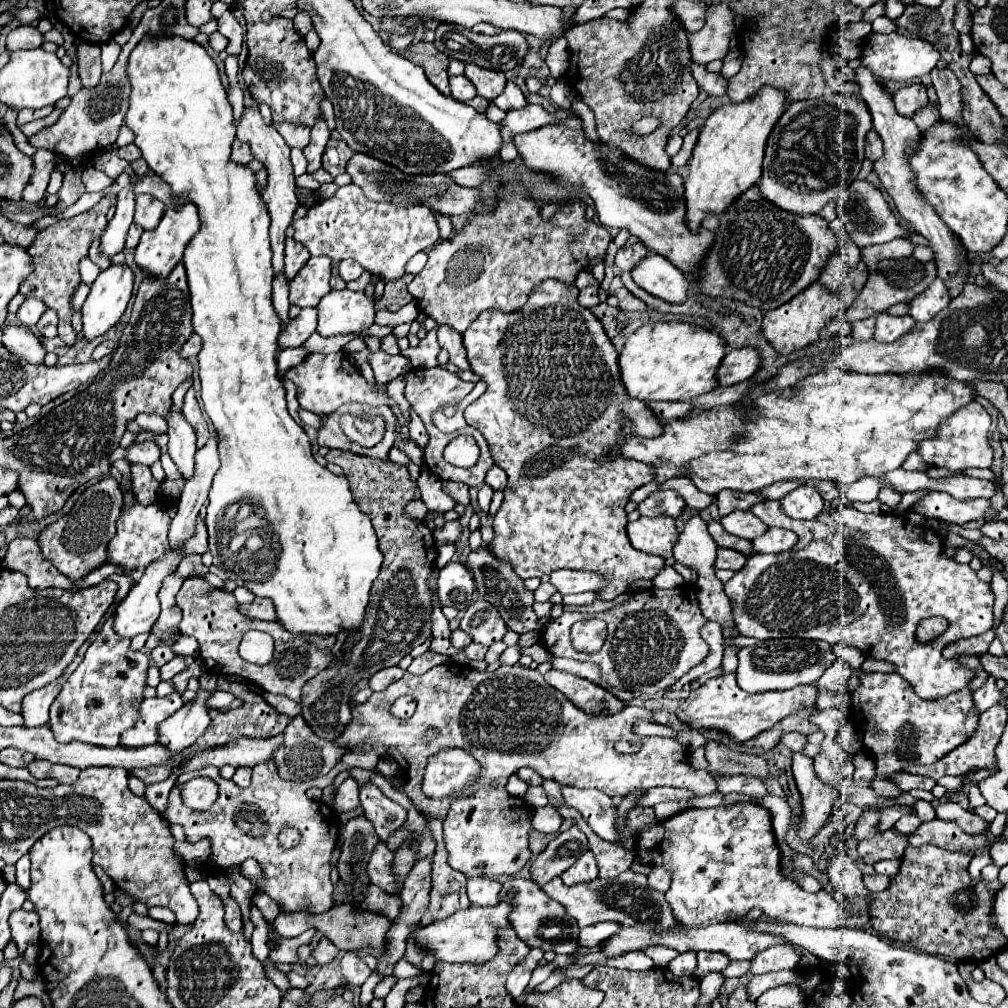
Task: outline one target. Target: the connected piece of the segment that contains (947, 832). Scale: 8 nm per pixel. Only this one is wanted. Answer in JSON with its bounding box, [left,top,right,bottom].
[909,820,987,854]

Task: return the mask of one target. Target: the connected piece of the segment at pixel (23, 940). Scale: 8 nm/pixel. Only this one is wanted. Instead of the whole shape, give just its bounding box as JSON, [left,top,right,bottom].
[9,910,39,958]

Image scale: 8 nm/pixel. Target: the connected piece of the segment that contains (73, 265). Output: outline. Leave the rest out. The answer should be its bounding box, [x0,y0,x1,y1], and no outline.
[19,194,115,346]

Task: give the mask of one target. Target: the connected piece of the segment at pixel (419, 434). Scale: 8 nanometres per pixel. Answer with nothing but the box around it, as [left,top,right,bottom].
[409,410,427,448]

